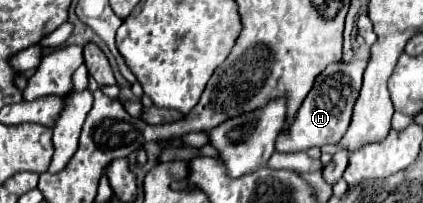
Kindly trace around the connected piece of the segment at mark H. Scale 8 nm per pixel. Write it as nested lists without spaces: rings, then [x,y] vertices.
[[[353,58],[349,62],[337,60],[331,66],[327,66],[315,80],[309,96],[301,104],[295,122],[289,128],[287,136],[277,138],[277,150],[281,152],[299,152],[307,150],[313,146],[325,146],[325,144],[339,144],[343,134],[349,128],[351,122],[351,110],[357,102],[361,82],[363,82],[363,72],[369,64],[369,58]]]

